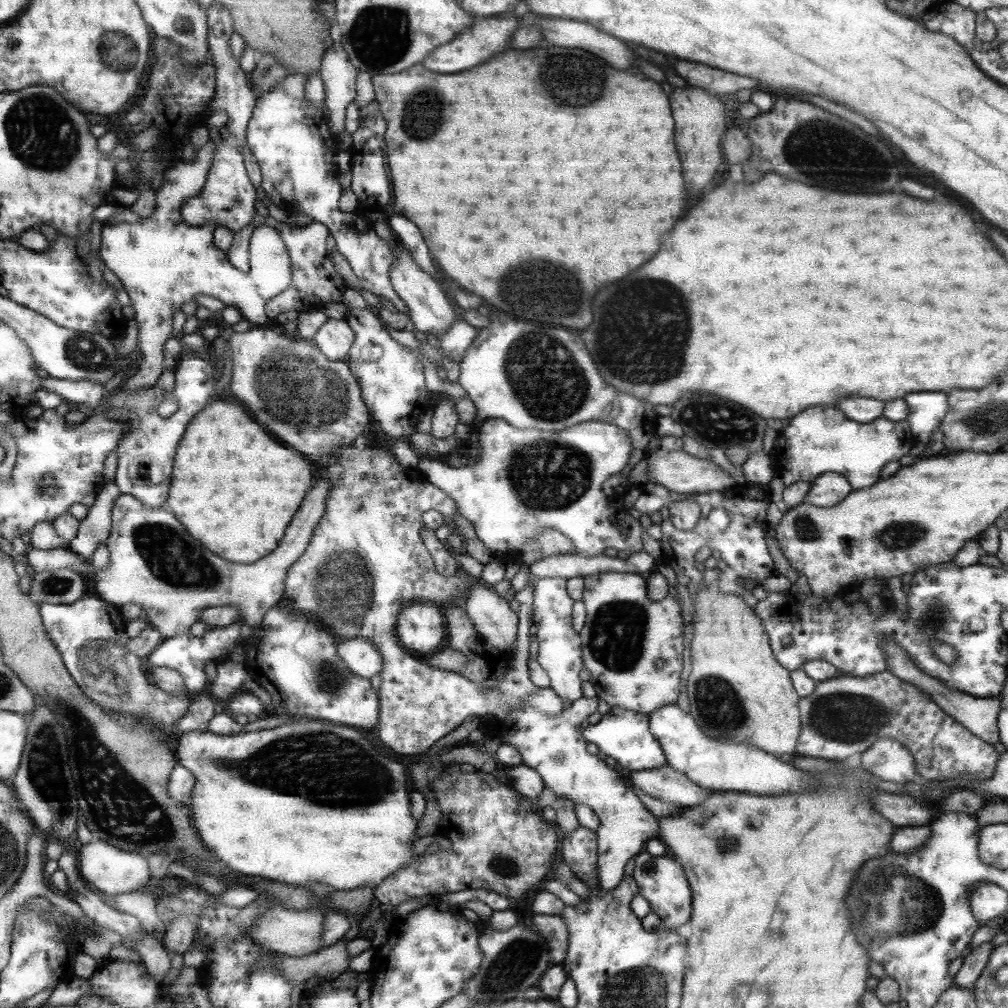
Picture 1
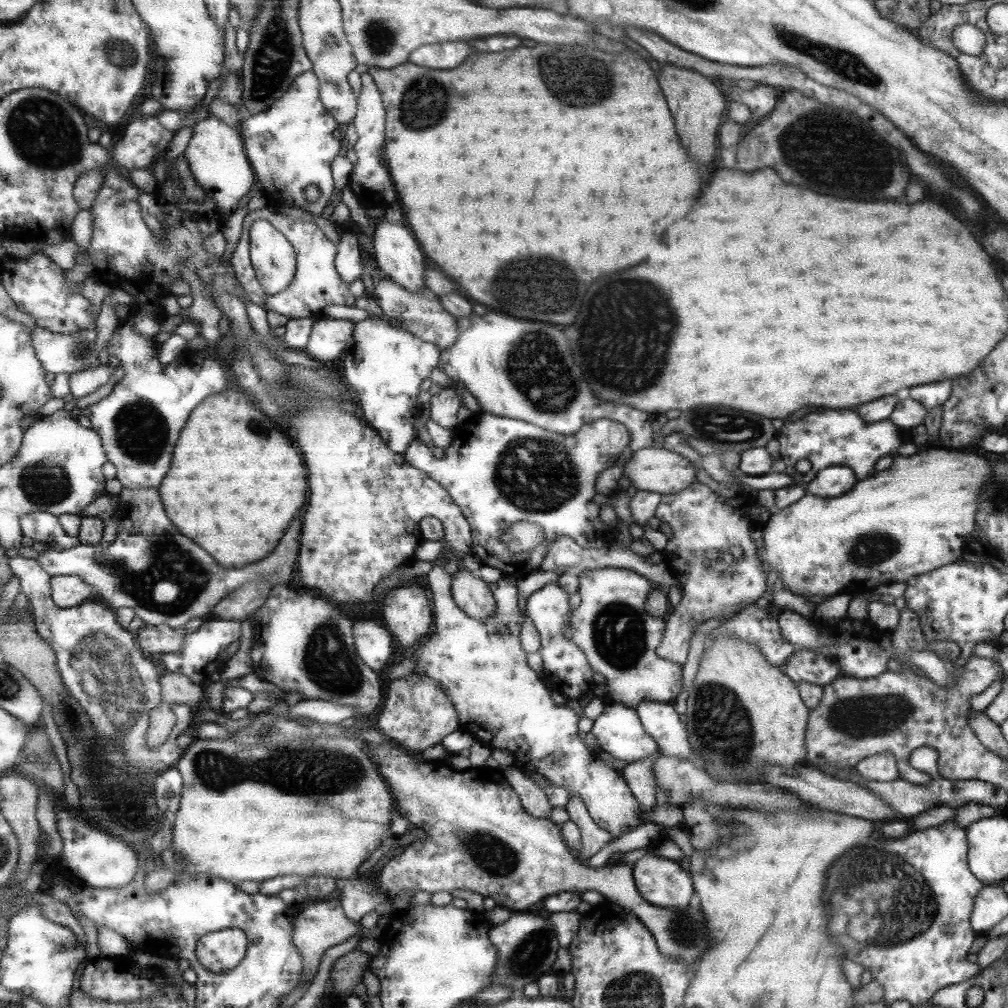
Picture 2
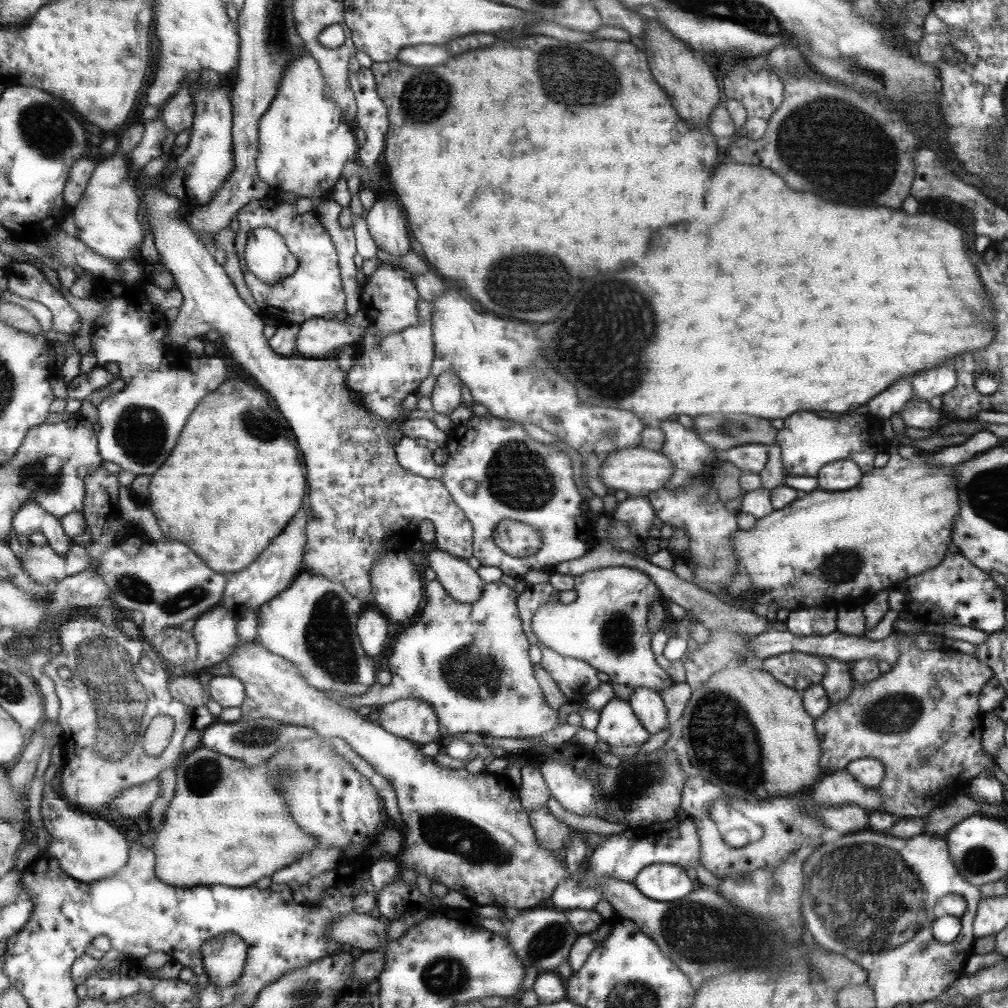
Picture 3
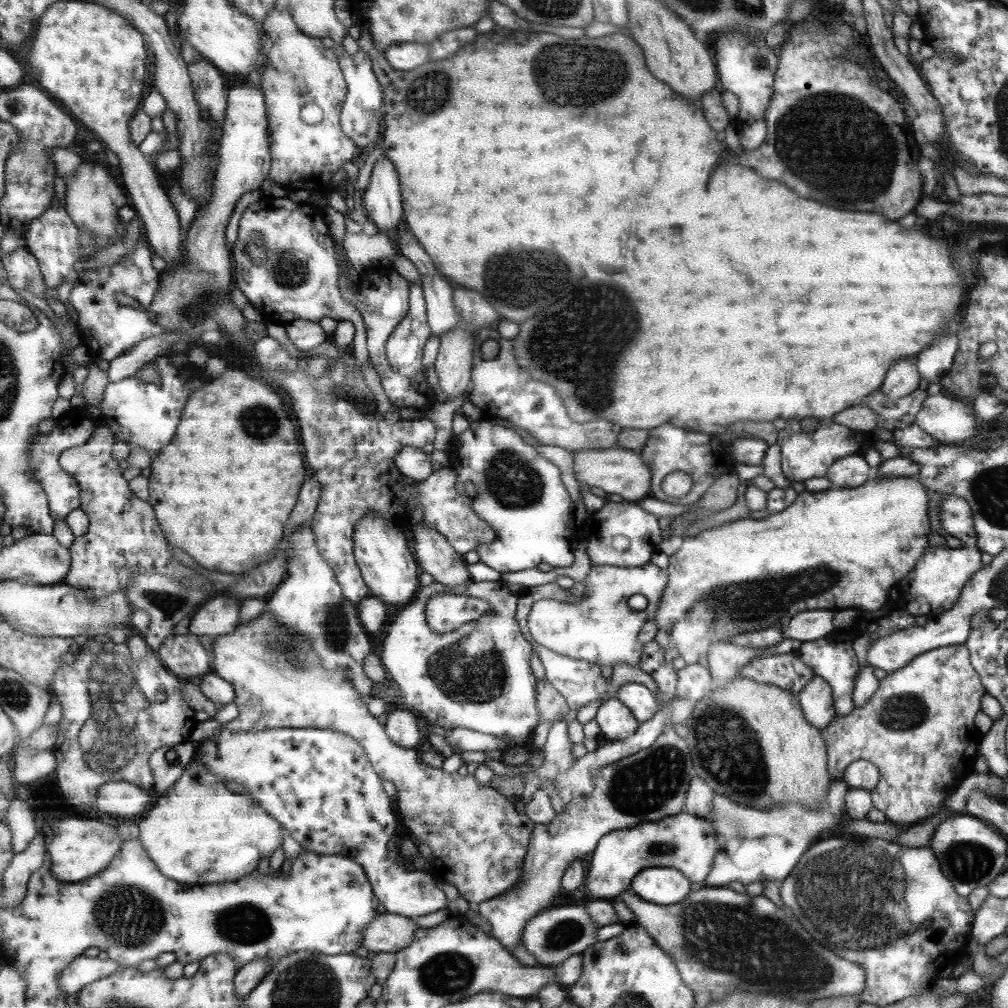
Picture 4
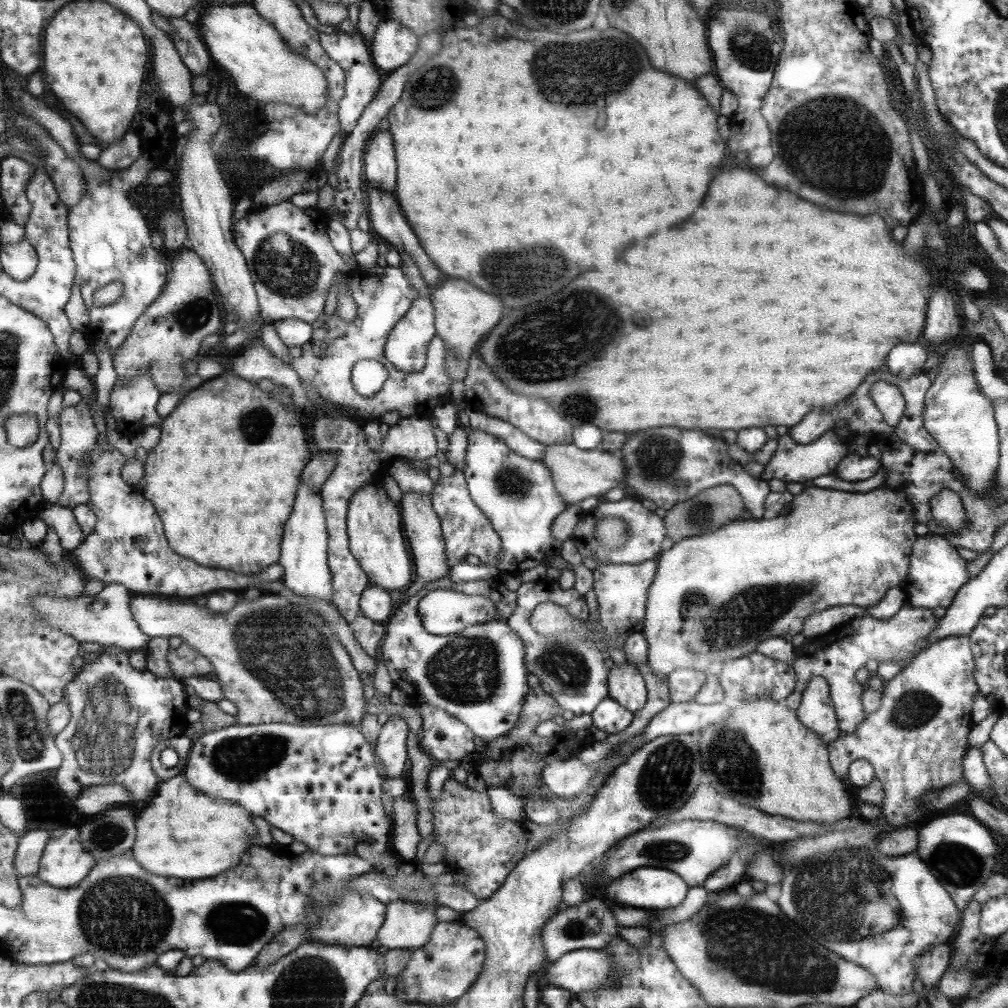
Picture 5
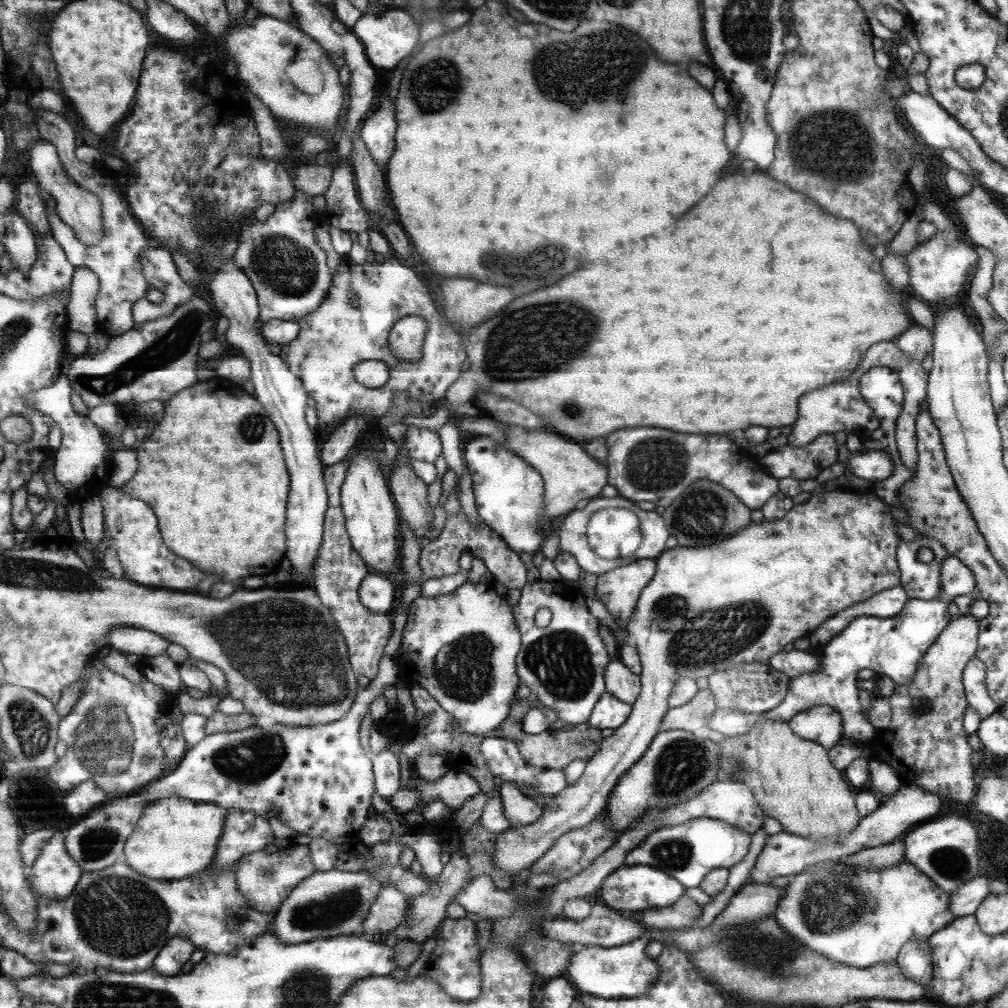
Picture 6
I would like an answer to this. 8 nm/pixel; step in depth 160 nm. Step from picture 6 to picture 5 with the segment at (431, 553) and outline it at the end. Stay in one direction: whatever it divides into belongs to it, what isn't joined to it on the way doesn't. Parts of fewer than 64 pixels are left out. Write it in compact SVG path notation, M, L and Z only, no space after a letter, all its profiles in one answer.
M455 470L451 478L439 480L432 488L431 504L441 521L442 537L446 543L446 560L449 561L449 565L460 563L464 557L473 554L477 556L480 564L496 566L496 560L502 551L501 538L493 530L493 525L482 513L482 509L470 497L464 474Z

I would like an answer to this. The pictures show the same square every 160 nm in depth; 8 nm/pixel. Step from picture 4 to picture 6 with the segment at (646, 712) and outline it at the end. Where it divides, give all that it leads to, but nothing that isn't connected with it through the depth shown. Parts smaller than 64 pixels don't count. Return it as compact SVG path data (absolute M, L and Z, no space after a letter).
M621 660L606 664L604 680L606 691L619 701L623 701L623 704L633 705L638 699L641 676L631 672Z

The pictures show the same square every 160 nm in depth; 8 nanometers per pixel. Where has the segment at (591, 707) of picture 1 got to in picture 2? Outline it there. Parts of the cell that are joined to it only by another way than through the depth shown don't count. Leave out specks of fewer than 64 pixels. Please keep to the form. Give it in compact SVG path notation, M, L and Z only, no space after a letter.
M433 565L428 573L425 575L426 586L428 591L431 592L431 602L434 604L434 625L435 632L432 632L421 644L418 644L417 648L414 648L414 651L411 652L411 658L413 658L415 666L412 670L415 674L424 674L425 676L431 677L433 680L437 680L438 684L442 685L442 691L447 694L447 698L450 698L451 702L454 702L455 710L458 710L459 714L459 730L468 732L473 736L477 742L485 744L486 747L497 750L508 750L513 754L515 762L518 767L527 770L527 772L540 774L547 781L551 781L555 786L563 787L567 792L573 791L575 794L578 794L582 797L582 800L585 802L587 812L592 817L592 820L596 825L599 825L599 828L605 830L605 832L611 834L613 840L619 838L622 834L633 830L636 826L643 823L638 819L637 814L641 811L639 803L633 798L630 788L623 781L622 776L617 774L615 769L605 765L599 760L590 749L587 748L586 744L578 738L578 724L579 718L568 706L554 704L549 698L549 692L547 690L541 690L541 680L537 678L537 674L527 666L527 656L525 652L521 650L521 642L519 642L519 630L521 630L521 623L524 620L521 611L517 607L517 578L504 575L497 582L489 584L490 591L493 593L495 606L492 617L489 617L488 620L474 619L470 616L467 616L466 613L462 611L455 603L450 591L451 584L451 573L447 573L445 570L441 569L440 565Z

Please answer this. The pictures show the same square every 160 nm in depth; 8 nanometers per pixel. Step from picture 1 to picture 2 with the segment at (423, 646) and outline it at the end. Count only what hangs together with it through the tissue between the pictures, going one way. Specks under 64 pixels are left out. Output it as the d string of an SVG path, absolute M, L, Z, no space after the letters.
M397 585L381 598L383 625L403 648L411 648L429 632L434 618L421 586Z

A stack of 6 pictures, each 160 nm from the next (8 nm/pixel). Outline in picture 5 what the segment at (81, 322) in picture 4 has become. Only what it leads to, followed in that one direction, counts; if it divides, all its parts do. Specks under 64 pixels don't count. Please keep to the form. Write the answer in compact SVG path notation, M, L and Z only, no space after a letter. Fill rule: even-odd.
M11 84L11 88L13 102L50 132L66 153L79 163L85 175L85 194L81 202L71 208L69 216L71 249L76 261L75 284L91 313L91 322L85 332L91 348L94 342L103 341L109 345L111 356L115 356L117 349L121 348L124 340L131 334L136 320L163 295L169 277L169 263L163 260L164 253L153 248L149 222L129 198L131 190L143 184L147 172L159 167L158 161L151 158L148 152L144 152L133 166L125 170L105 168L97 160L83 156L69 120L49 108L43 100L29 92L23 92L19 84ZM114 282L123 285L122 295L114 303L97 306L93 298L95 292Z

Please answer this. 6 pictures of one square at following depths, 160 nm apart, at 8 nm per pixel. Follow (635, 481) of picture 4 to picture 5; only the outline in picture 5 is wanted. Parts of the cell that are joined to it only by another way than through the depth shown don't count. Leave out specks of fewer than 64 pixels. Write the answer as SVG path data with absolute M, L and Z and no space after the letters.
M573 443L544 445L540 461L550 469L557 495L568 505L589 497L601 499L612 488L625 484L626 469L622 457L605 449L579 450Z

